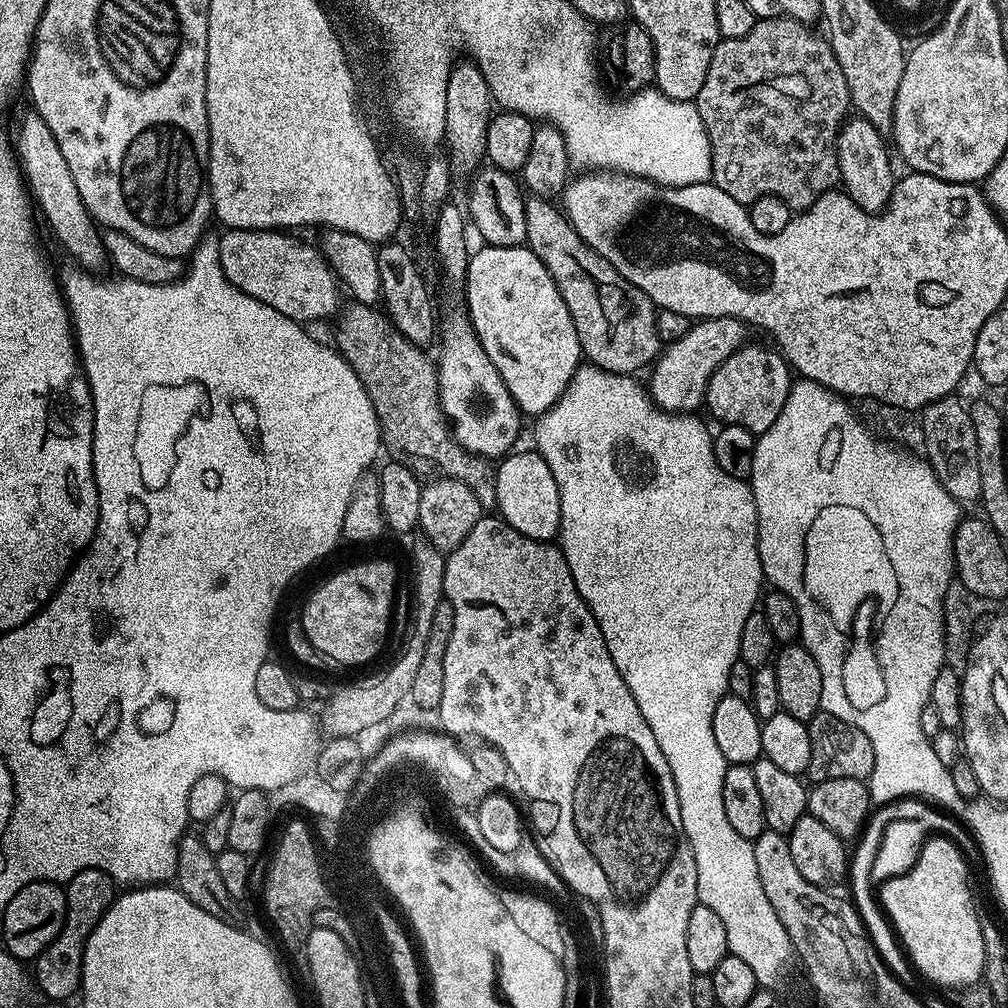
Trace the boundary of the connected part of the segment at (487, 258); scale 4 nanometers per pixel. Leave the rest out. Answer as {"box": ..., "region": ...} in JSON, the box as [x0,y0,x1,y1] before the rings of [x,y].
{"box":[466,246,582,418],"region":[[[480,246],[468,257],[467,284],[466,311],[482,350],[486,350],[498,374],[502,374],[502,382],[506,382],[506,390],[510,390],[510,398],[514,398],[521,413],[525,417],[539,418],[554,406],[554,402],[558,402],[558,398],[562,398],[566,386],[582,364],[578,330],[574,330],[574,318],[570,318],[566,302],[562,302],[554,278],[550,278],[546,266],[542,266],[539,258],[526,246]]]}

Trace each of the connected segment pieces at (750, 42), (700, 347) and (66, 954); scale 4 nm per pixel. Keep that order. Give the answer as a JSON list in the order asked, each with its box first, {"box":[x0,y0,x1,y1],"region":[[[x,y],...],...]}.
[{"box":[695,16,852,214],"region":[[[770,16],[757,19],[754,30],[750,34],[742,34],[742,38],[721,39],[720,45],[714,50],[714,58],[710,58],[710,70],[706,70],[706,82],[702,82],[702,90],[698,90],[695,98],[696,109],[704,123],[704,129],[710,142],[712,155],[711,183],[721,188],[730,198],[734,198],[741,206],[753,204],[763,196],[777,196],[792,208],[793,213],[799,214],[809,208],[824,192],[831,192],[841,183],[839,172],[839,154],[837,140],[842,131],[842,125],[852,108],[852,95],[846,84],[846,74],[838,64],[831,44],[823,35],[820,36],[809,25],[789,16]]]},{"box":[650,316,749,413],"region":[[[719,316],[709,320],[697,319],[689,327],[688,332],[682,334],[682,338],[669,343],[651,365],[650,391],[656,405],[665,408],[667,412],[695,413],[696,407],[699,404],[701,407],[705,403],[708,379],[719,364],[730,358],[730,354],[744,347],[749,339],[747,331],[749,332],[749,329],[744,321],[729,316]]]},{"box":[34,868,118,1000],"region":[[[87,868],[78,874],[74,874],[74,878],[69,880],[66,885],[66,891],[68,894],[68,905],[66,906],[66,918],[64,919],[62,930],[52,939],[52,942],[46,946],[44,953],[36,957],[34,961],[34,967],[36,967],[36,980],[34,976],[35,987],[37,984],[52,1000],[68,1000],[71,996],[75,997],[77,993],[79,993],[80,971],[82,970],[82,958],[84,957],[86,938],[92,933],[94,926],[98,926],[102,914],[106,914],[106,910],[117,895],[118,888],[110,874],[106,874],[97,868]]]}]

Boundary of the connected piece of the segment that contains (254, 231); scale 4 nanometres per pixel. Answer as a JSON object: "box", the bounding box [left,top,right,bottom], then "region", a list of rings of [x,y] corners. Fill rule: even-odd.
{"box":[218,228,342,322],"region":[[[229,228],[219,237],[218,243],[220,246],[220,265],[226,274],[226,278],[234,286],[238,286],[238,290],[242,290],[246,294],[250,294],[250,298],[254,298],[258,302],[266,302],[266,306],[274,306],[274,310],[278,310],[278,314],[284,316],[288,322],[309,322],[308,320],[324,320],[327,316],[335,317],[341,311],[342,303],[340,304],[340,292],[342,293],[341,285],[338,283],[336,269],[328,263],[328,259],[324,257],[324,253],[320,251],[315,243],[303,244],[299,240],[299,235],[289,234],[284,230],[261,230],[259,228]]]}

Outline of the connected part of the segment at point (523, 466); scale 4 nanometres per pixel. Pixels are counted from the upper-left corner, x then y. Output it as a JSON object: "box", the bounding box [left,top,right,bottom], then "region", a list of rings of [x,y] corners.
{"box":[495,450,562,542],"region":[[[529,450],[529,452],[513,451],[505,455],[503,459],[495,465],[496,469],[496,507],[500,519],[505,520],[518,534],[526,534],[526,538],[552,542],[559,537],[560,519],[562,518],[561,502],[558,498],[558,482],[554,482],[554,473],[550,466],[541,458],[539,452]]]}

